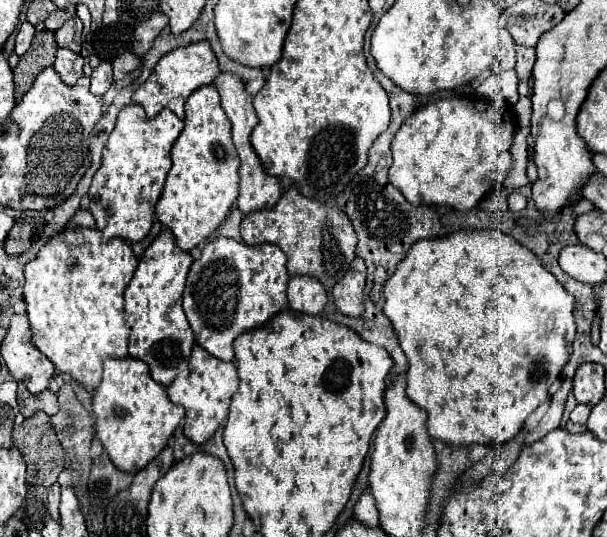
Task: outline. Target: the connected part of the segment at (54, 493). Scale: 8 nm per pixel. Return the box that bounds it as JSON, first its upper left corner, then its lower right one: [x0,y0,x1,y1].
[49,483,59,521]

